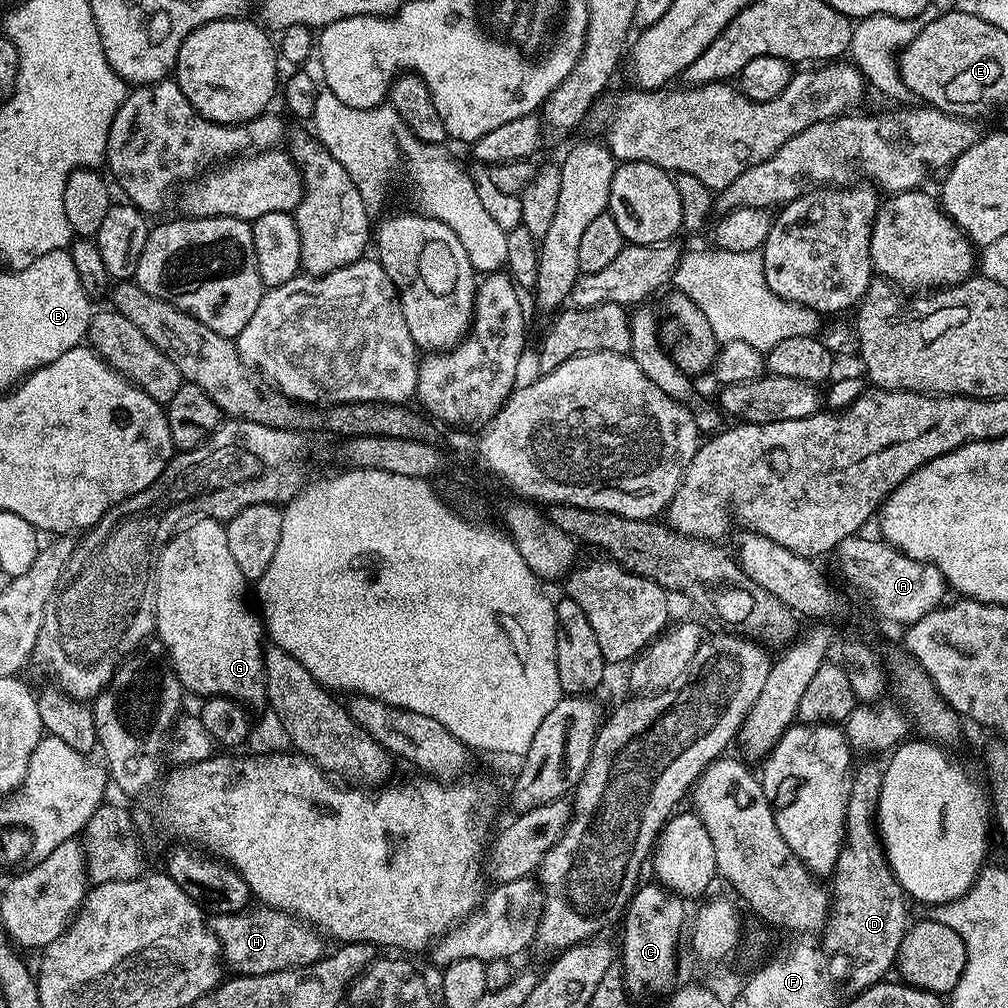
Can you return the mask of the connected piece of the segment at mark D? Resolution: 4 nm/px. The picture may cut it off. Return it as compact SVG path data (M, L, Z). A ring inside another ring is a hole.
M875 759L865 760L868 760L865 764L857 763L852 773L844 851L838 854L836 870L830 877L830 915L822 933L825 953L852 952L853 993L879 984L887 977L884 975L897 963L900 943L910 923L904 891L893 878L878 847L874 817L882 786L882 768L872 761Z

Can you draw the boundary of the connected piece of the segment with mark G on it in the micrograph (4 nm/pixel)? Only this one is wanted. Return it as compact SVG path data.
M196 518L187 526L181 527L179 531L173 535L172 539L164 545L164 549L160 552L160 563L156 565L156 587L154 595L156 598L156 631L155 635L160 636L160 640L164 643L167 659L170 661L172 669L176 672L177 678L180 679L181 685L185 689L188 688L192 692L197 692L200 698L209 697L228 697L236 700L237 703L247 706L249 709L264 708L266 697L264 695L264 650L266 640L266 629L262 623L261 617L248 609L248 604L244 601L244 587L246 581L242 570L238 570L238 565L234 562L234 557L230 554L230 542L226 542L226 527L221 521L211 518Z

